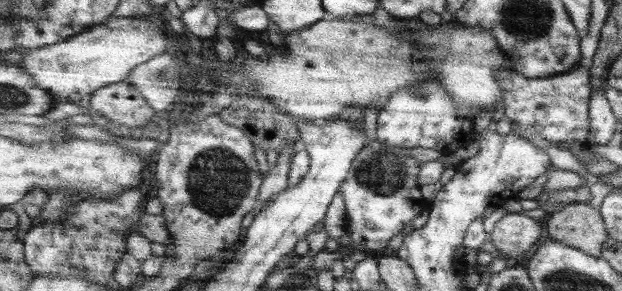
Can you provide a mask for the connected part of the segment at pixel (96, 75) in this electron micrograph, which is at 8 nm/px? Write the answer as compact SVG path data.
M112 17L110 21L93 26L77 36L72 36L69 40L29 50L28 54L17 65L26 69L26 73L30 73L30 77L33 78L32 81L37 82L38 85L42 86L42 89L49 90L54 97L58 95L70 103L87 108L90 107L90 99L98 89L126 80L134 68L169 51L171 43L172 41L152 21L142 17L135 19Z

